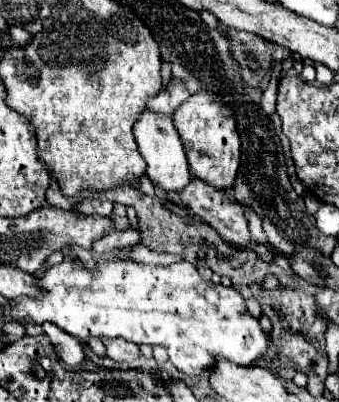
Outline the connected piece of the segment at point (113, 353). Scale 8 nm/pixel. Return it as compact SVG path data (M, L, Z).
M103 339L103 343L107 347L107 355L113 361L125 363L125 361L131 361L131 359L139 357L139 345L135 345L131 341L125 341L125 339Z

